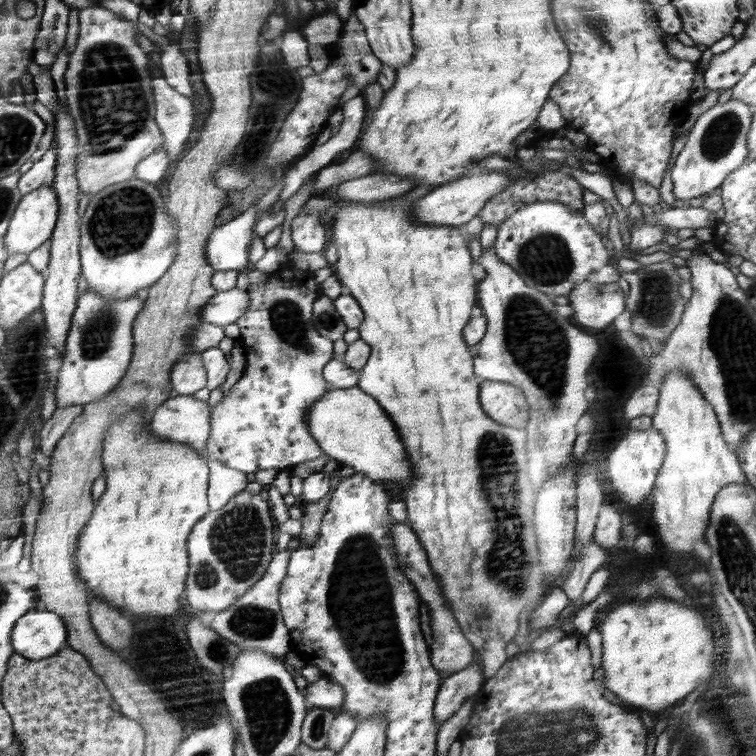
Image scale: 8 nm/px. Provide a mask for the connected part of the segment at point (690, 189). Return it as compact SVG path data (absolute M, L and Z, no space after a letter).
M731 98L726 104L717 102L698 117L670 172L676 200L686 201L712 193L731 172L741 168L748 154L747 136L753 113L746 103Z

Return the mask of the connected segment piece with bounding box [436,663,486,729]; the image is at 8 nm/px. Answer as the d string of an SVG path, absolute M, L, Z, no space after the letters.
M475 663L464 667L460 672L446 676L446 680L442 682L440 692L437 694L438 729L458 712L465 700L478 694L485 679L482 667Z

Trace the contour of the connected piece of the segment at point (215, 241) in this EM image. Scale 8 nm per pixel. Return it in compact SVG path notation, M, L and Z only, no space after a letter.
M257 202L240 216L224 223L209 234L205 253L208 264L217 271L240 271L250 265L249 248L258 221Z

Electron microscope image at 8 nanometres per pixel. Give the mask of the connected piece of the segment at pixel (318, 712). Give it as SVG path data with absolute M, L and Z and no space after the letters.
M312 707L301 724L301 742L314 750L323 749L334 719L330 707Z

